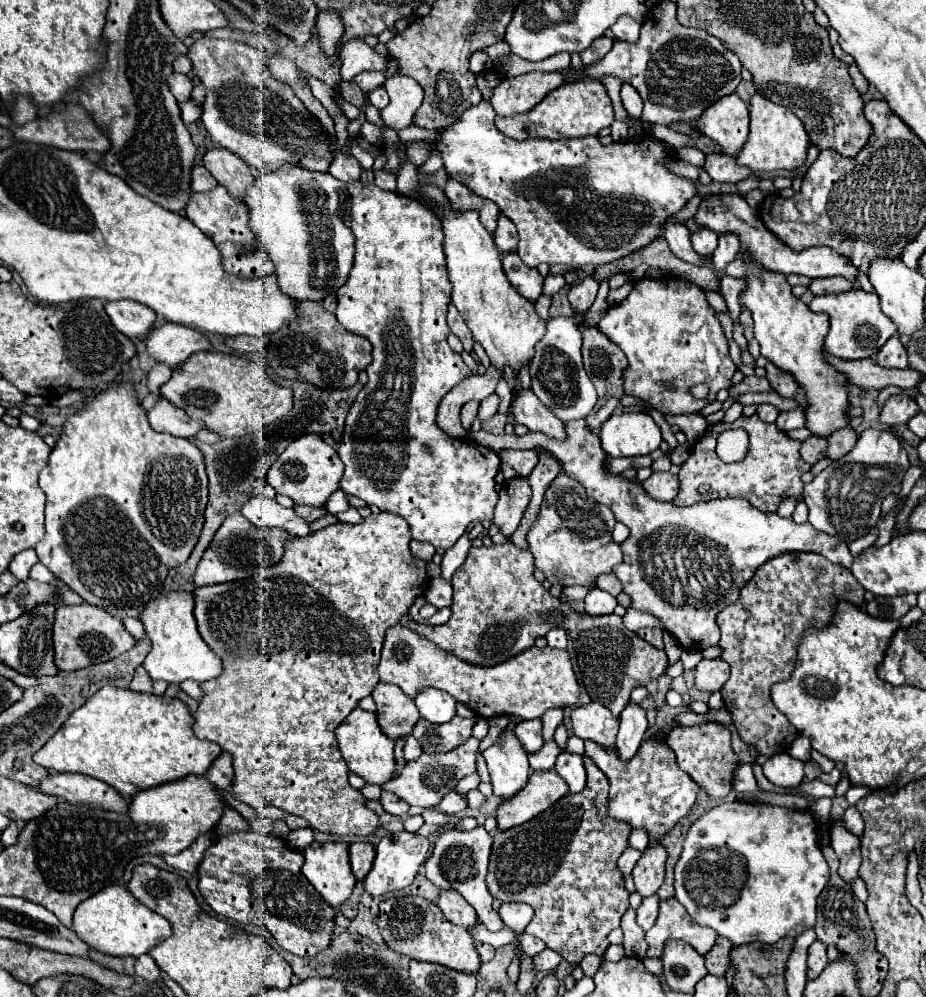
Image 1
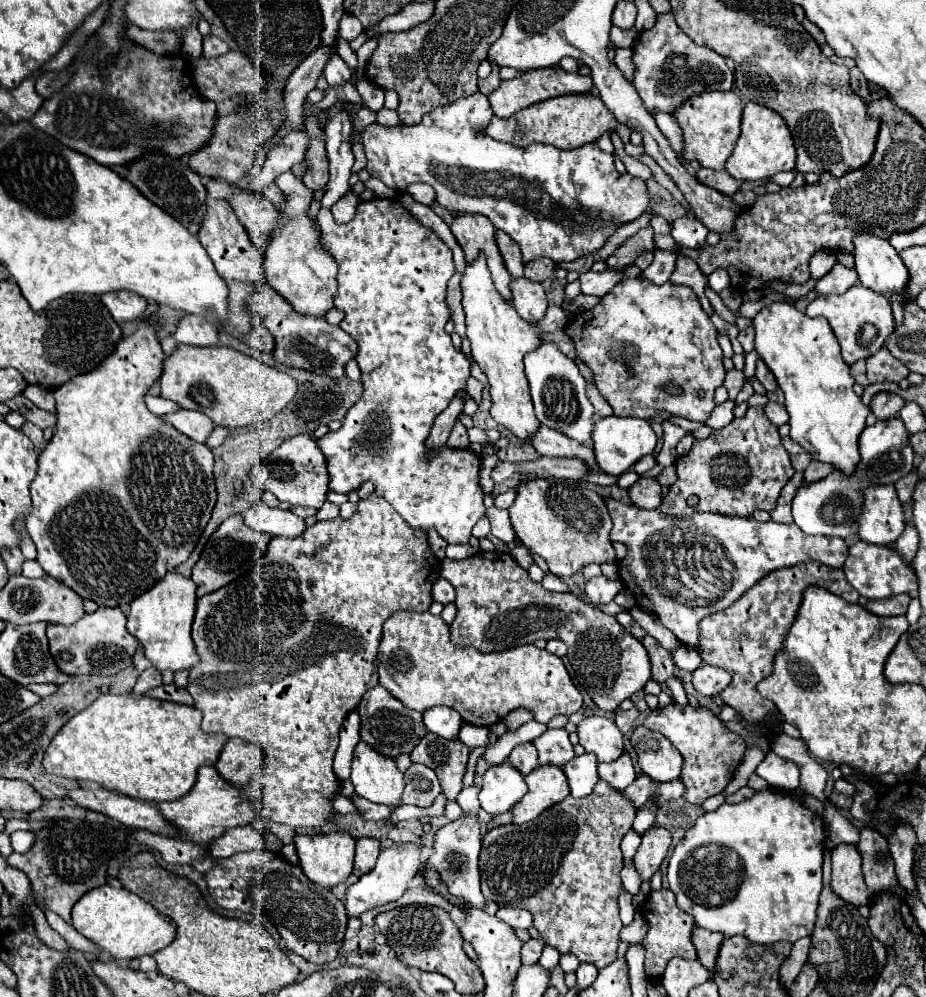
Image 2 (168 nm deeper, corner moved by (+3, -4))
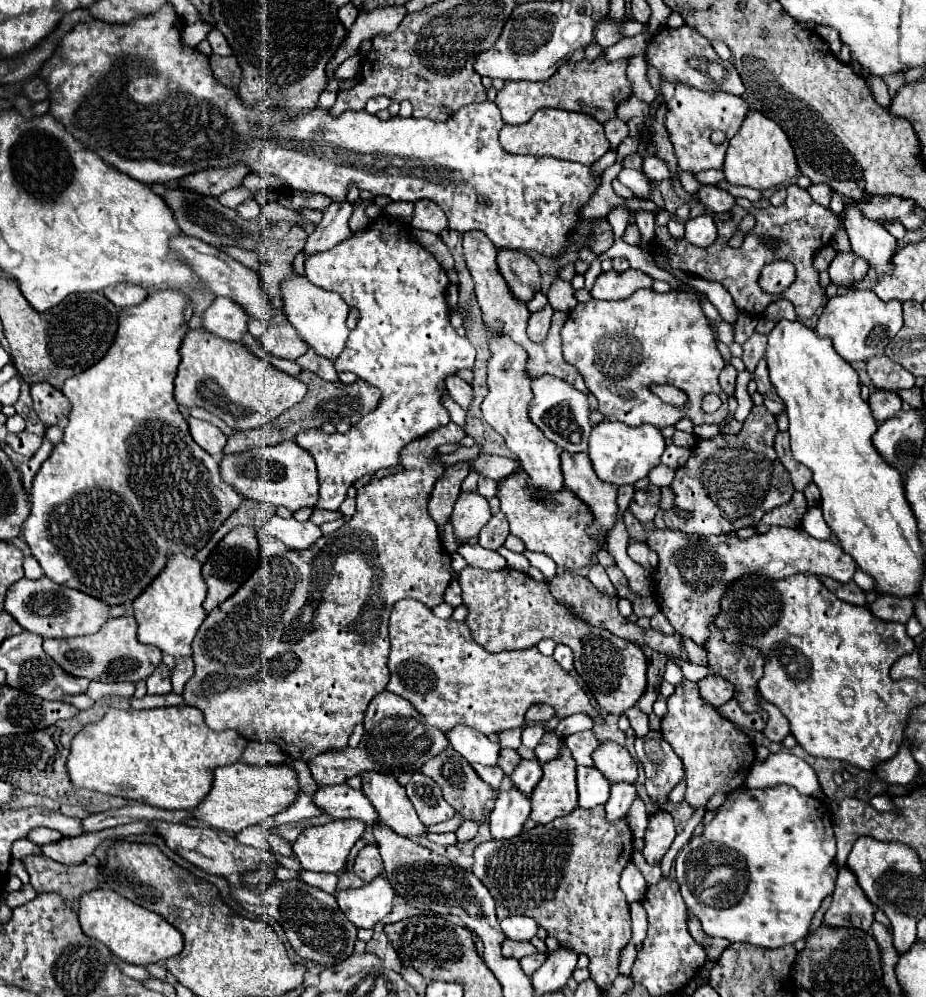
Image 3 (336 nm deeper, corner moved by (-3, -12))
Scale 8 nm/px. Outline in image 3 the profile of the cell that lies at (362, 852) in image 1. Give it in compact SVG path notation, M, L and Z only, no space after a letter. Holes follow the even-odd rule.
M366 845L358 855L356 855L356 861L354 861L354 873L364 879L366 883L370 883L374 877L378 877L380 873L384 871L384 865L382 865L382 857L380 857L380 851L378 851L378 845Z

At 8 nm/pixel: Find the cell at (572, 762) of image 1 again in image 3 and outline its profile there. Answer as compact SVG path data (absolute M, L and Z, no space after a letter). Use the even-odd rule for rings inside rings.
M576 767L578 773L578 805L592 809L604 805L610 793L610 781L596 767Z

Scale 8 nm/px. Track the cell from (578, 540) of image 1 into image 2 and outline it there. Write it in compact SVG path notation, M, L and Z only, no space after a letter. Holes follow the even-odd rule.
M536 477L520 483L508 515L516 537L530 551L544 557L548 571L558 577L570 577L588 563L614 563L614 547L608 537L612 521L606 501L592 489L584 487L582 491L582 487L574 487L572 479Z

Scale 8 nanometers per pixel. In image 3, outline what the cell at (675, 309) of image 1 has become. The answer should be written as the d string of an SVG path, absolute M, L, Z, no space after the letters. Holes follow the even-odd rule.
M638 289L638 293L632 293L628 299L622 301L590 299L588 303L578 303L576 309L570 311L560 335L564 359L574 365L584 377L588 391L598 399L598 411L604 413L604 417L610 421L622 421L630 427L650 423L658 429L664 429L668 425L676 425L686 415L696 425L720 423L728 415L728 397L726 393L722 393L722 387L718 383L718 375L726 363L718 351L714 329L702 313L700 301L694 293L656 293L652 289ZM652 383L670 383L682 389L688 395L688 407L676 409L668 403L662 403L656 395L650 393L648 385ZM706 393L716 393L722 399L722 407L716 413L704 413L700 409L702 397Z

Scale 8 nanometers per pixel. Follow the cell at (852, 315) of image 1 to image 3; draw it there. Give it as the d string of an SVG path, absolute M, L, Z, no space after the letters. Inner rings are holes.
M848 289L828 299L822 315L816 323L816 333L820 337L830 337L834 349L848 363L852 361L868 361L870 357L884 355L886 345L894 339L896 331L902 327L902 303L898 301L882 301L874 291Z

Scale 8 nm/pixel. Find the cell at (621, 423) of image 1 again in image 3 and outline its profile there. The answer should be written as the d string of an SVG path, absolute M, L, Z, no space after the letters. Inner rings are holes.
M602 421L600 425L596 425L588 445L588 455L592 459L596 475L602 481L614 485L636 483L638 479L646 477L658 465L662 453L664 453L664 437L656 427L652 425L630 427L618 421Z

